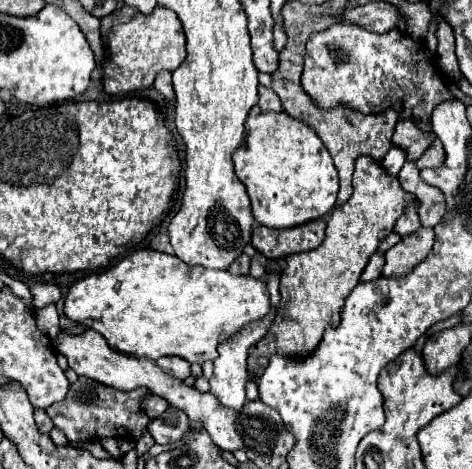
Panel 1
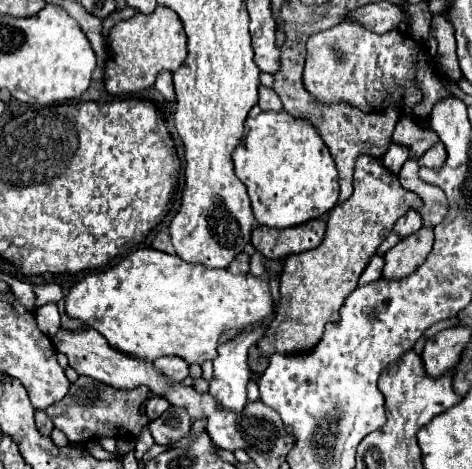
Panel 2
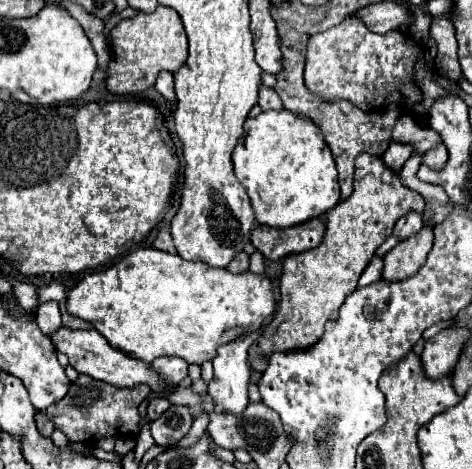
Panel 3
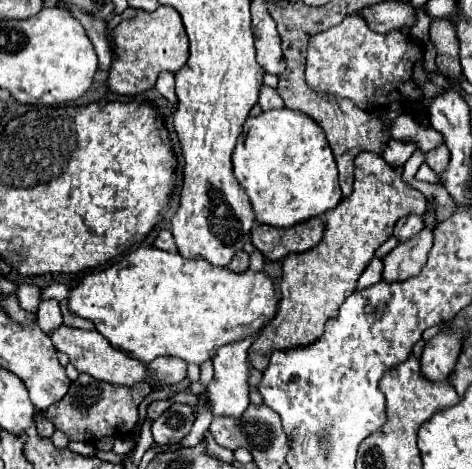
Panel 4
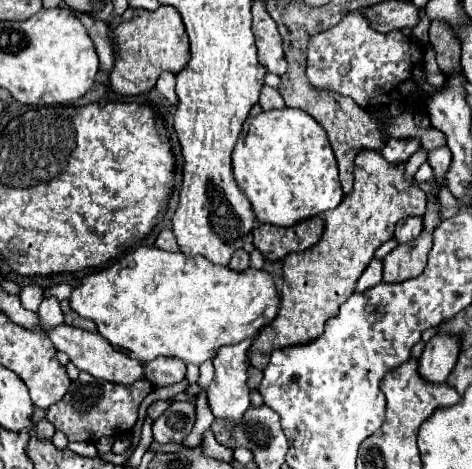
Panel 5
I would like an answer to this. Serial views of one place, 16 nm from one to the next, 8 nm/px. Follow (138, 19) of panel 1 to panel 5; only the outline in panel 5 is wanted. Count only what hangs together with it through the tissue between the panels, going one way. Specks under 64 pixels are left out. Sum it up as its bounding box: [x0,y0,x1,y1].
[110,6,190,96]

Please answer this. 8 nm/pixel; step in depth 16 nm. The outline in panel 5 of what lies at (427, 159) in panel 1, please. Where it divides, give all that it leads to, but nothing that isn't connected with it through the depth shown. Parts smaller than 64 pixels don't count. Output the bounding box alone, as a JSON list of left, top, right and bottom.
[428,146,452,186]

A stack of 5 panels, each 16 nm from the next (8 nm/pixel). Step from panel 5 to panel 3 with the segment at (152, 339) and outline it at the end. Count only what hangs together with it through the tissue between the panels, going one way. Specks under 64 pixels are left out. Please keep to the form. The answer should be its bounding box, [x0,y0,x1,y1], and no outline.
[68,248,278,364]

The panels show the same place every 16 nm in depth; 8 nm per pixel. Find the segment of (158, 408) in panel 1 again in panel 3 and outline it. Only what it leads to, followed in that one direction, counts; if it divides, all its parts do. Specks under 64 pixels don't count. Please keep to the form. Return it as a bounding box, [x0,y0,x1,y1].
[148,400,170,420]

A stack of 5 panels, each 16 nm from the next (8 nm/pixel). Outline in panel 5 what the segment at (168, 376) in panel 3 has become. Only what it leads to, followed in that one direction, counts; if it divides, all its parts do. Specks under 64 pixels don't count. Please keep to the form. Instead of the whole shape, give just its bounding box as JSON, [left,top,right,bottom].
[144,356,186,388]

